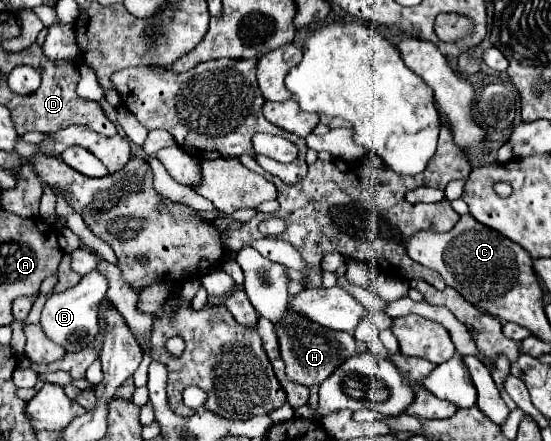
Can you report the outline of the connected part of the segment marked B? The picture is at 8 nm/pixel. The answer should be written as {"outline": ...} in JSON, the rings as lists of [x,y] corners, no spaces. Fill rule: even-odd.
{"outline":[[[93,269],[91,273],[83,275],[83,279],[63,291],[63,293],[51,293],[45,307],[43,307],[43,315],[41,315],[41,327],[45,331],[45,335],[59,343],[65,351],[81,351],[85,349],[95,337],[97,337],[97,305],[99,301],[105,297],[109,289],[107,277],[103,273],[99,273],[97,269]]]}

